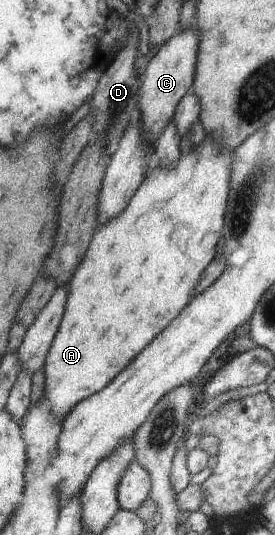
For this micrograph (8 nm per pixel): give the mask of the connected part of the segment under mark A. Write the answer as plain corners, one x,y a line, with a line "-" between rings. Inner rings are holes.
206,137
201,144
201,151
190,155
182,154
176,167
160,168
152,167
145,178
142,180
140,187
128,202
128,207
124,208
111,222
99,226
96,230
88,249
86,250
84,259
79,266
74,269
74,275
69,283
69,294
65,305
65,310
59,325
56,337
52,341
45,365
42,369
45,375
45,383
43,396
40,403
47,406
51,413
49,420
62,421
64,417
70,415
71,411
83,400
91,395
102,391
120,372
130,365
136,356
156,339
157,335
163,329
166,329
180,312
190,303
190,300
196,295
195,287
199,282
203,271
212,263
212,260
218,255
216,253
216,245
223,235
223,225
225,211
227,208
229,191
230,191
230,159
232,152
225,153
225,149
216,148
211,140

